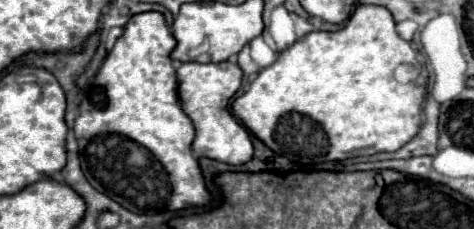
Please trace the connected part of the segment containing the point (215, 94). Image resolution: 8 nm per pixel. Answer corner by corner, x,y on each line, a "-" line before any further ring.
222,61
222,63
182,63
178,67
178,95
180,95
180,105
184,113
192,119
194,129
196,129
196,139
192,143
192,151
196,157
208,157
214,161
222,161
228,165
244,165
252,159
254,147
250,141
248,129
232,115
230,103
236,95
236,91
242,85
242,69
232,63
232,61

